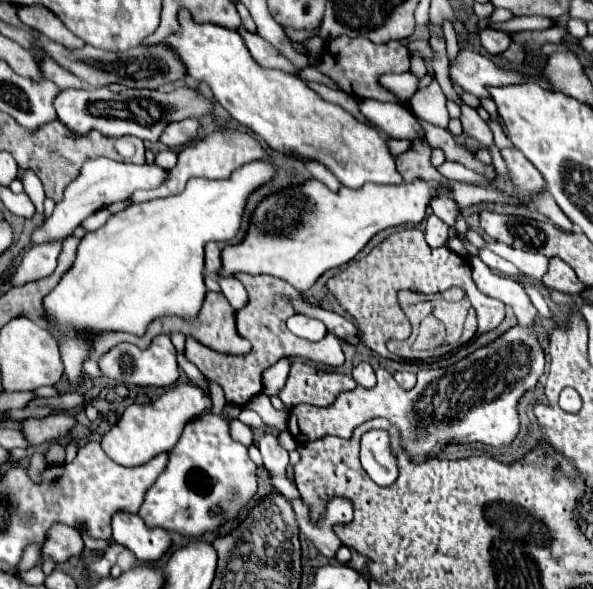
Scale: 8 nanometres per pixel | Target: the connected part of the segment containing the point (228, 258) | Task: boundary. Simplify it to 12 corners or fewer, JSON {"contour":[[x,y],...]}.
{"contour":[[317,179],[259,201],[217,275],[305,293],[375,233],[425,217],[437,183]]}

